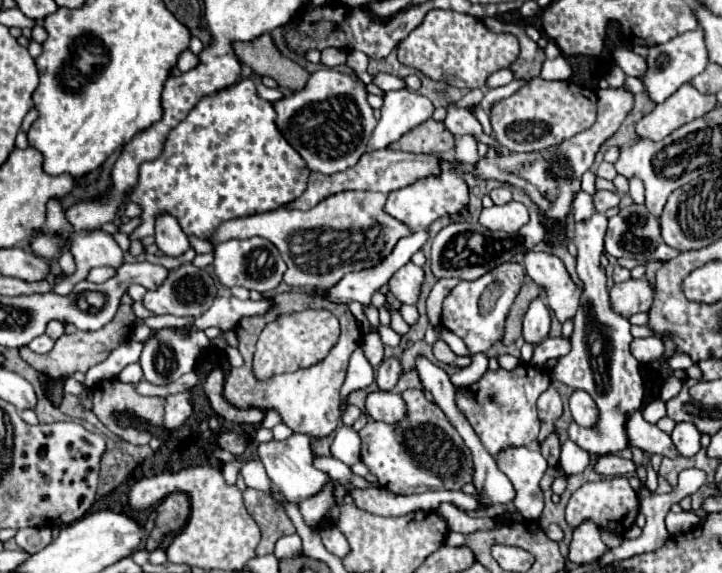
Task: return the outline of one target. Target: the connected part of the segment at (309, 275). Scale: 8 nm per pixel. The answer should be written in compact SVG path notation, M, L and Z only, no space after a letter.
M343 191L323 199L307 211L281 207L247 219L231 219L219 225L213 245L259 235L271 241L287 263L287 271L283 275L287 285L327 291L337 285L343 275L381 263L391 253L391 247L395 247L403 235L411 233L405 223L399 223L383 211L385 199L385 195L375 191Z

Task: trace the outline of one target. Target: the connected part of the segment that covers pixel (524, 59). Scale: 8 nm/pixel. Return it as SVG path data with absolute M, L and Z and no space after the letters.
M485 19L483 21L487 25L487 29L491 31L497 31L497 33L503 33L503 31L509 31L513 33L517 39L519 39L519 45L521 45L521 53L519 53L519 59L509 67L513 71L513 77L515 79L533 79L541 73L541 65L545 61L545 53L543 49L537 47L535 41L531 41L527 35L525 35L525 29L521 25L513 25L513 23L503 23L499 19Z

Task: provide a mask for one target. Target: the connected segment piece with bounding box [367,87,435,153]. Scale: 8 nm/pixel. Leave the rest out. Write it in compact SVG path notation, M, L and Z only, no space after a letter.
M407 87L397 91L387 91L383 97L381 119L375 127L371 143L367 145L367 151L371 153L377 149L385 149L391 143L399 141L405 133L431 119L433 111L435 107L427 97Z

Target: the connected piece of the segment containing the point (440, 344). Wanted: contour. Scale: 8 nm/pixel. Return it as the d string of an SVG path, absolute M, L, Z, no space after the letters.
M437 341L437 343L433 345L433 353L435 353L435 357L437 357L439 361L449 363L449 365L467 367L467 365L471 363L471 357L457 357L457 355L449 349L449 345L447 345L445 341Z

